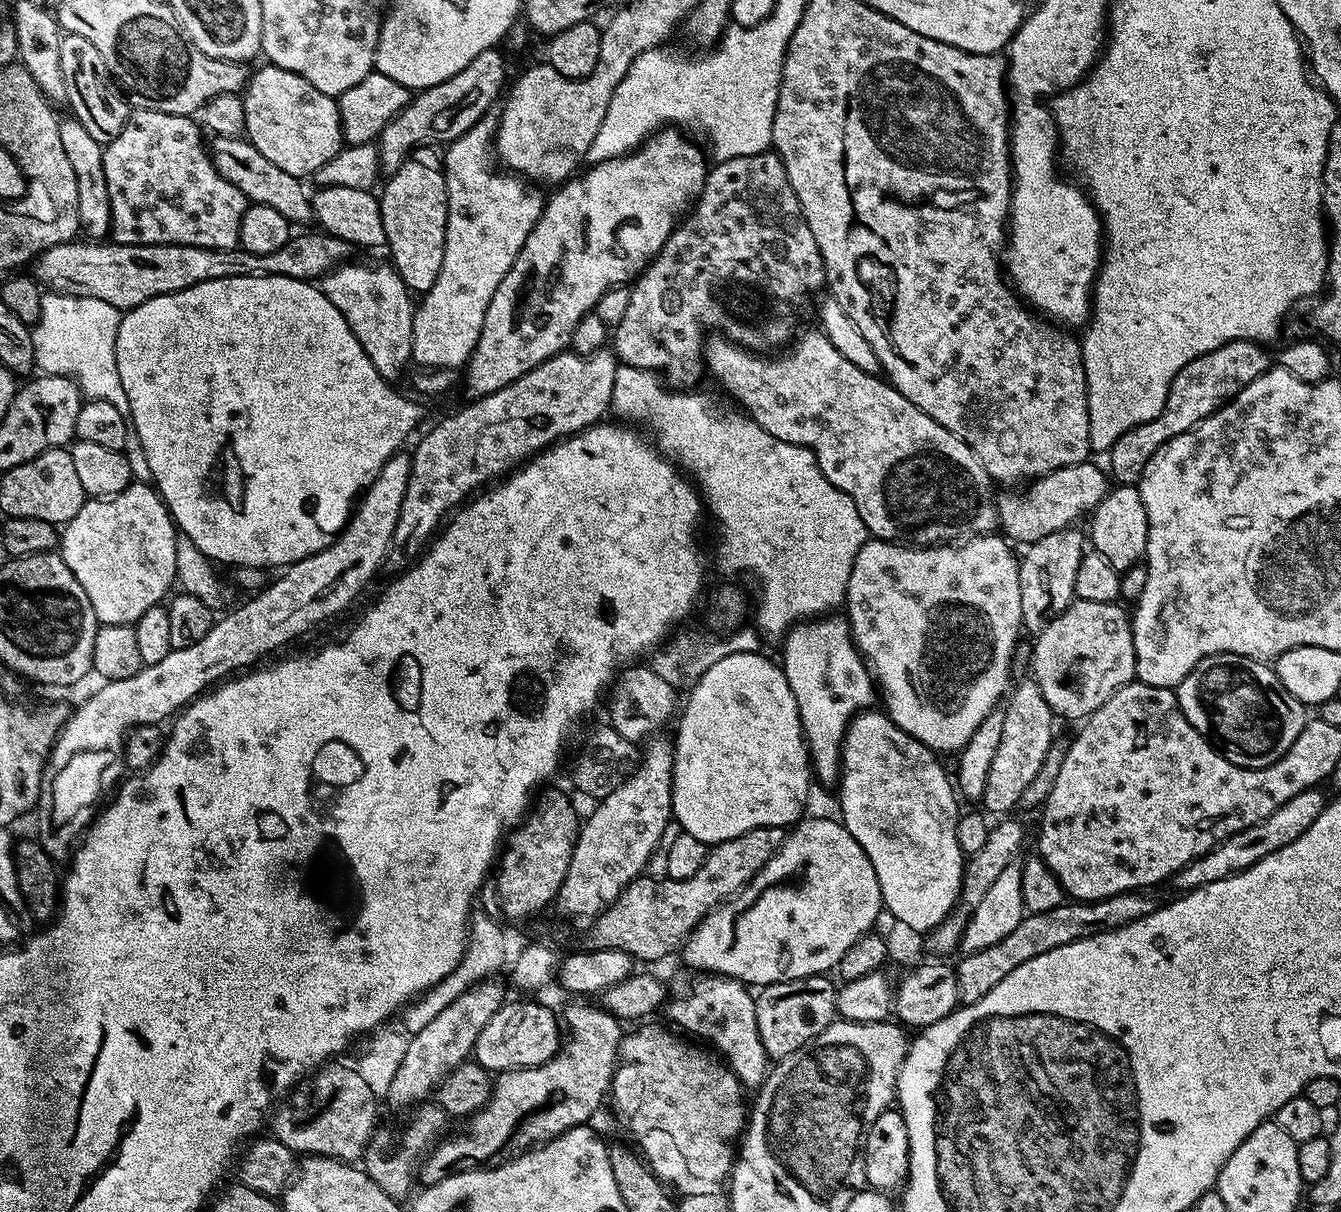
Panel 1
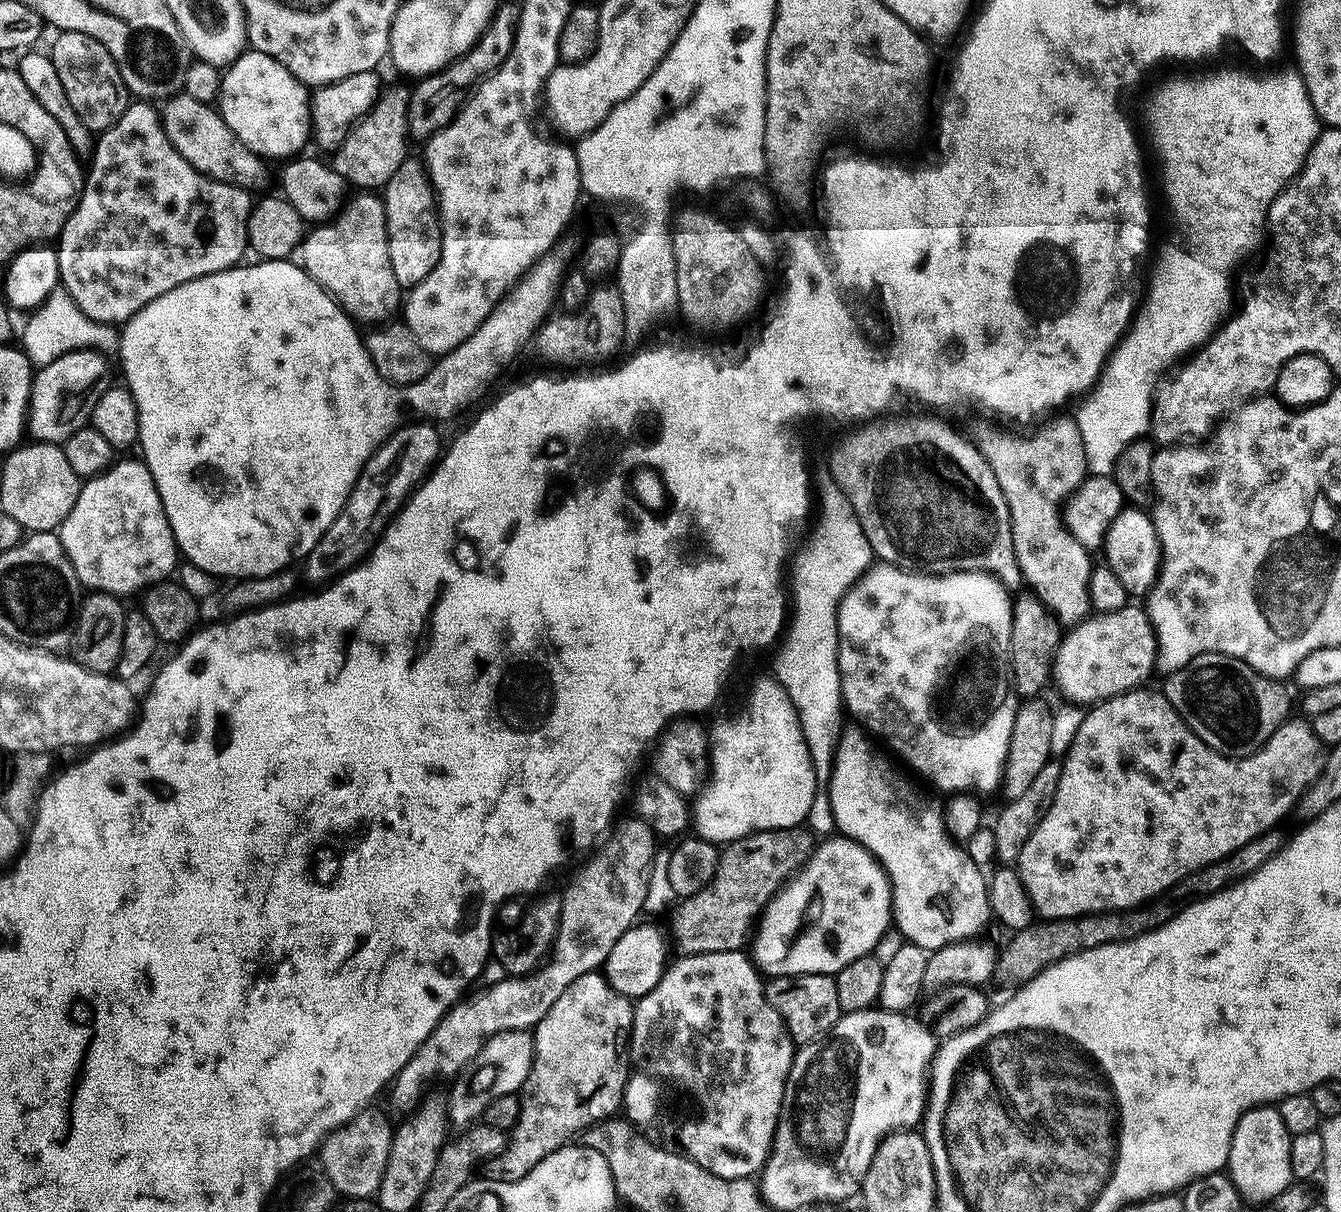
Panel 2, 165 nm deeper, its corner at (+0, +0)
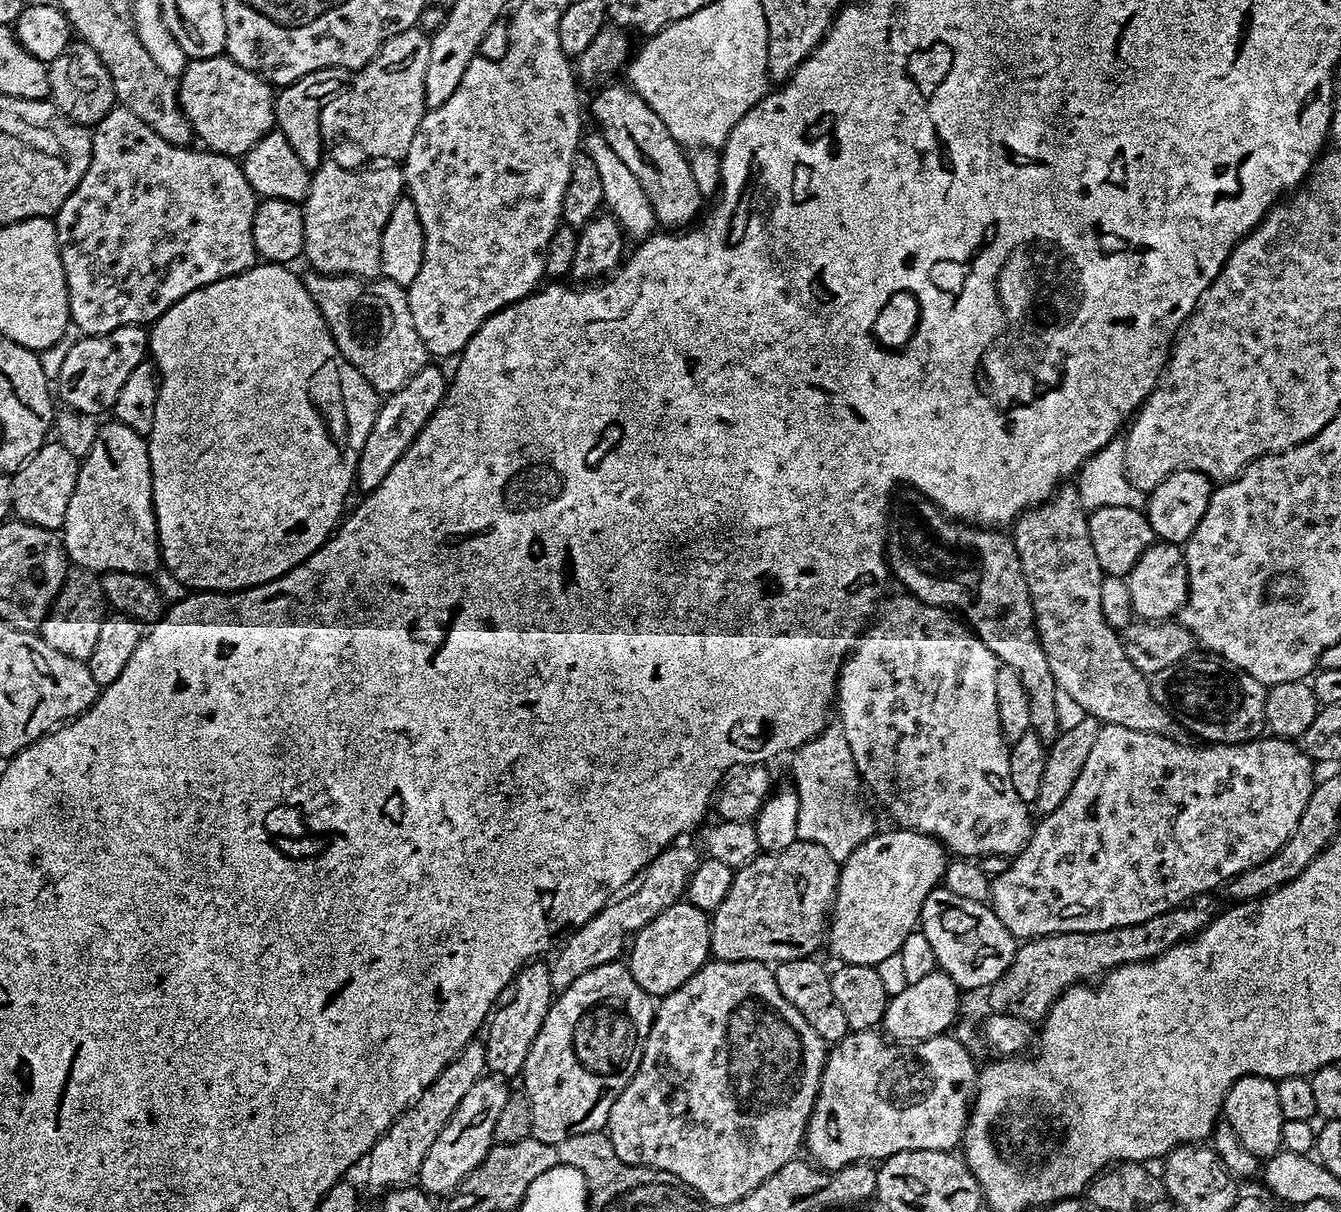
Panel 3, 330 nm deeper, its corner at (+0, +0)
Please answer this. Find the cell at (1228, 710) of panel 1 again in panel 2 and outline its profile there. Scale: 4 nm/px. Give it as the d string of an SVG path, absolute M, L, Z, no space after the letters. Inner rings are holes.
M1217 652L1195 656L1178 671L1167 673L1165 680L1168 681L1162 685L1163 694L1172 703L1177 714L1192 727L1195 736L1202 738L1206 746L1223 756L1249 756L1250 753L1257 752L1271 738L1274 730L1278 730L1290 716L1288 692L1283 688L1285 685L1273 680L1271 676L1255 672L1249 664L1233 656Z

